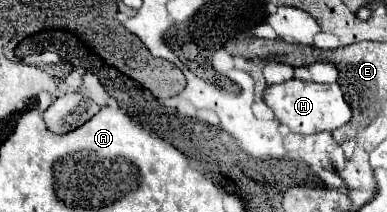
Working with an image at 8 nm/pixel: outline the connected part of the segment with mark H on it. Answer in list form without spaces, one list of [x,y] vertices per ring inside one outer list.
[[[292,78],[282,84],[266,88],[264,102],[274,110],[280,124],[288,126],[296,134],[332,132],[336,128],[342,128],[352,116],[338,84],[314,84],[314,82],[302,82]]]

